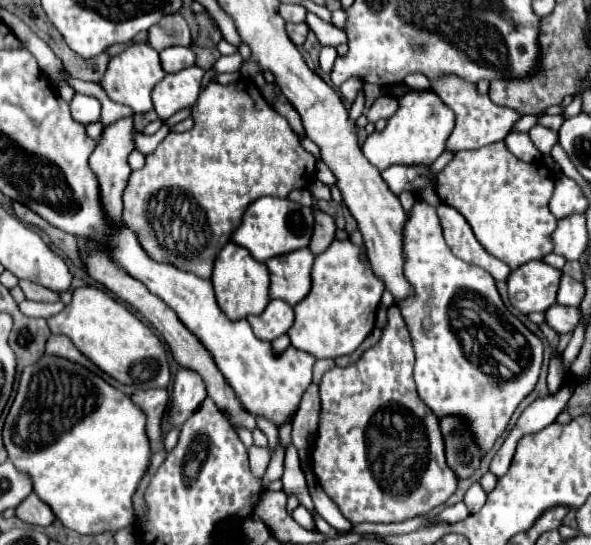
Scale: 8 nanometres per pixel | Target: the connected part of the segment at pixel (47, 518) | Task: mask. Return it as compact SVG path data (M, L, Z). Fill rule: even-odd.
M30 493L18 507L16 507L16 517L24 523L30 525L40 525L46 527L54 521L54 513L50 511L48 505L44 505L34 493Z

